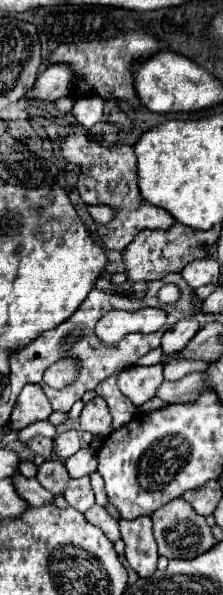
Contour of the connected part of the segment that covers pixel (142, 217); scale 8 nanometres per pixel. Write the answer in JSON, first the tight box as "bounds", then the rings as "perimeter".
{"bounds":[77,141,175,251],"perimeter":[[[91,141],[85,149],[85,159],[81,163],[81,173],[77,181],[77,189],[81,199],[87,205],[107,205],[115,211],[115,217],[107,223],[101,225],[97,223],[97,235],[101,237],[103,245],[107,249],[123,251],[129,241],[143,229],[167,229],[175,221],[171,215],[147,201],[143,201],[139,187],[137,187],[137,163],[135,163],[135,153],[133,147],[123,145],[123,147],[103,147],[95,141]]]}

